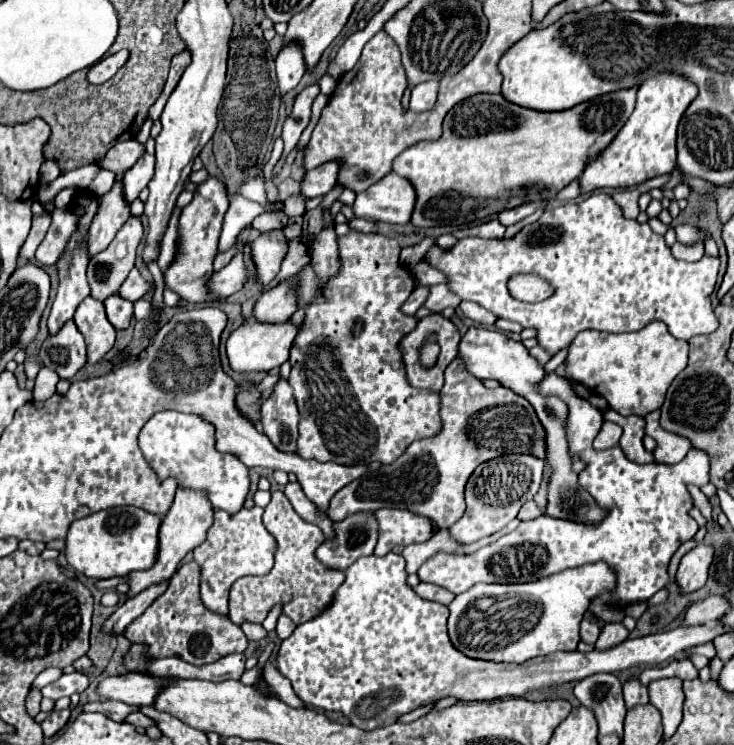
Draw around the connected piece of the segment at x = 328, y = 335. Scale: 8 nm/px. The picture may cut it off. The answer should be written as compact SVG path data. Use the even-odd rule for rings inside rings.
M350 229L346 235L338 237L340 269L332 279L322 283L312 263L286 279L296 289L298 309L306 311L304 323L290 349L292 373L288 379L300 411L296 453L304 459L334 461L340 465L368 465L374 461L392 463L412 441L432 437L440 431L438 393L420 391L408 385L402 355L398 351L398 341L412 331L418 321L412 315L400 313L400 303L404 303L414 289L414 277L410 269L398 261L398 255L400 245L396 239Z

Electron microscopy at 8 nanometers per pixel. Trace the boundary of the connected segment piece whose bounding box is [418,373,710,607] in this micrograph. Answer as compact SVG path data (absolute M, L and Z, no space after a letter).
M548 373L536 383L536 391L544 397L558 395L568 405L568 415L564 419L568 453L580 457L586 465L584 471L578 473L578 485L594 497L598 507L606 511L606 517L598 525L556 519L550 515L524 521L516 531L472 555L434 555L420 567L420 581L436 583L458 595L476 583L532 583L570 567L604 561L616 575L616 587L594 597L592 605L628 607L650 599L668 585L668 563L676 549L698 531L698 523L690 517L694 503L688 485L702 487L710 481L708 453L692 447L680 463L638 465L624 457L619 445L595 451L592 441L602 427L602 411L582 399L574 391L574 383L558 373Z

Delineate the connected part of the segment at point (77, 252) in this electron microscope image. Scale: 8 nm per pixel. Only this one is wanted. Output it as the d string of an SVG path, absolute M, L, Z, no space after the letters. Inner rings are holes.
M78 191L76 193L76 199L72 203L74 209L84 209L84 215L80 217L78 221L78 227L76 231L70 235L68 243L66 243L66 249L62 253L62 257L56 261L56 269L58 269L58 277L60 277L60 283L58 283L58 293L56 293L56 299L52 303L52 309L50 309L50 317L48 317L48 329L50 333L56 333L68 319L72 319L76 307L90 295L88 291L88 281L86 281L86 267L88 267L88 227L92 223L92 217L96 213L96 195L92 195L90 191Z

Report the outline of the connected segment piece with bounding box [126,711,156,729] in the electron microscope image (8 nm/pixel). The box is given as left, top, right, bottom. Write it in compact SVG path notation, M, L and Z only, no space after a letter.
M132 713L132 715L128 715L128 719L126 719L128 723L132 723L132 725L136 725L136 727L144 727L144 729L148 729L148 727L156 727L156 721L154 719L148 719L144 713Z

